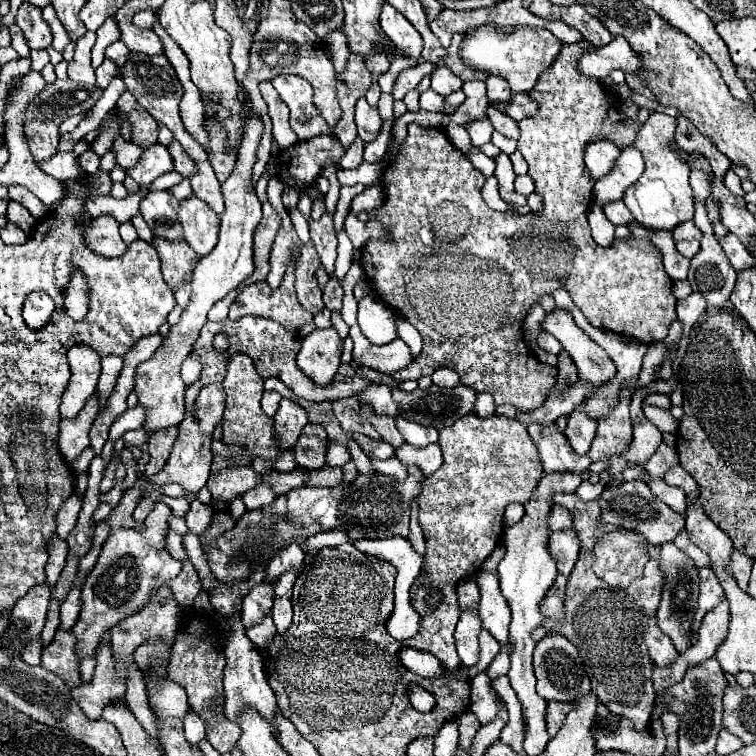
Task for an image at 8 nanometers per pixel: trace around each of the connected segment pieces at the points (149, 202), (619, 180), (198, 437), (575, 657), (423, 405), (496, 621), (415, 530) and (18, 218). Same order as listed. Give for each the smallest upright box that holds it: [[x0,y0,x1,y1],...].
[[141,190,183,240],[593,146,645,206],[159,384,225,494],[533,634,591,702],[393,384,477,430],[475,570,509,644],[407,500,425,556],[7,200,35,232]]

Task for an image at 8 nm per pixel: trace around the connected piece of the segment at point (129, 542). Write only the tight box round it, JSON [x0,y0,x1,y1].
[73,502,183,660]

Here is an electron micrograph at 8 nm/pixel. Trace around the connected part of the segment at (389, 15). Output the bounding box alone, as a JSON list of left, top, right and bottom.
[381,4,423,60]

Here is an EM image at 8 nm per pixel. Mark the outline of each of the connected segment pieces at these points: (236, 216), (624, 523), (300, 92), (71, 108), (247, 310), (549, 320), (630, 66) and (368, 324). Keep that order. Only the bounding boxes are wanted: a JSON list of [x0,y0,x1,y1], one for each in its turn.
[[135,108,263,434],[601,480,685,546],[271,76,329,140],[25,80,103,162],[229,262,317,340],[541,306,615,384],[579,36,643,80],[359,294,397,344]]

